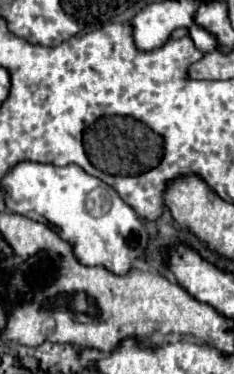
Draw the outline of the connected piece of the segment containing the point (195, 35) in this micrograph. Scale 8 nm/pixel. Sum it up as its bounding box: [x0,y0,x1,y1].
[188,25,216,49]

